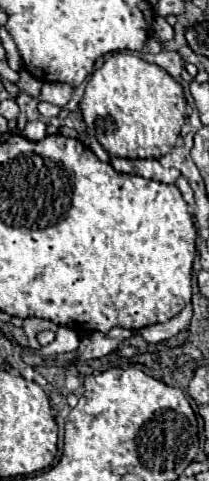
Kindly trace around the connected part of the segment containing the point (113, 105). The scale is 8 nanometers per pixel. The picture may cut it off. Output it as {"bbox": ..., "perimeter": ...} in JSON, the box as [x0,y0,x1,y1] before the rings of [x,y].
{"bbox":[79,53,187,159],"perimeter":[[[113,53],[91,75],[79,103],[87,131],[93,133],[109,155],[147,159],[167,155],[187,117],[187,99],[179,81],[159,65],[131,53]]]}

